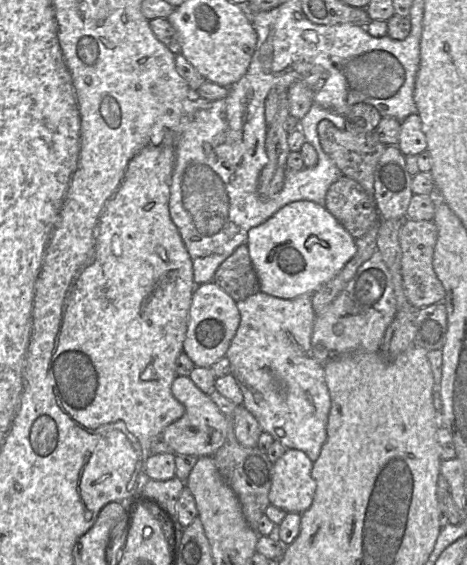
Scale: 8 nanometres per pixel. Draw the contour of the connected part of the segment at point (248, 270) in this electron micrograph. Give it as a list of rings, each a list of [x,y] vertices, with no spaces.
[[[242,244],[217,269],[212,280],[236,302],[260,291],[248,245]]]

